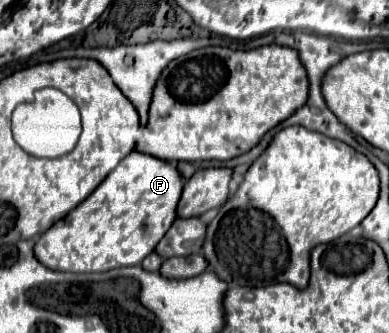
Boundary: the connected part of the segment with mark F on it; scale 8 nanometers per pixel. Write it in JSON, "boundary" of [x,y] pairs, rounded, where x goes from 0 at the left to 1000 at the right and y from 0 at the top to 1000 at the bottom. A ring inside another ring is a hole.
{"boundary":[[[339,456],[329,462],[308,492],[303,505],[293,505],[293,517],[283,517],[283,529],[252,559],[252,571],[242,571],[226,601],[216,601],[216,613],[201,613],[165,661],[149,661],[129,691],[118,691],[93,727],[87,739],[87,763],[93,775],[118,793],[118,805],[129,811],[159,811],[159,817],[272,817],[272,811],[288,811],[288,805],[308,805],[308,799],[350,799],[360,793],[380,763],[391,763],[406,739],[406,721],[416,721],[416,709],[432,697],[432,685],[442,679],[442,667],[458,655],[458,601],[468,589],[468,565],[473,565],[473,529],[458,517],[458,505],[447,492],[416,492],[416,480],[396,480],[396,468],[375,468],[370,456]]]}

